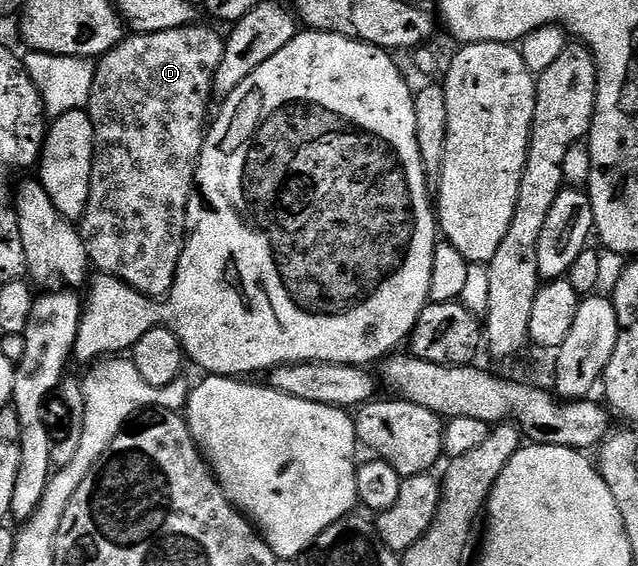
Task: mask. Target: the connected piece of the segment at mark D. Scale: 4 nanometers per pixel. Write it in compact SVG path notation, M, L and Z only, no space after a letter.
M199 26L169 29L165 33L149 33L148 35L128 34L122 43L117 44L108 55L102 56L98 60L93 81L93 93L85 108L95 126L95 156L93 157L93 173L89 185L89 201L81 220L81 234L83 244L87 246L87 258L90 266L96 272L117 277L121 282L128 283L138 294L145 295L149 299L162 300L171 292L171 286L177 273L177 265L181 261L183 244L187 241L189 230L187 206L193 198L195 171L199 167L203 137L209 126L207 106L213 103L211 90L217 73L217 65L221 65L224 40L213 28Z

